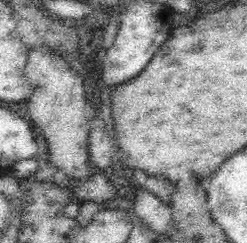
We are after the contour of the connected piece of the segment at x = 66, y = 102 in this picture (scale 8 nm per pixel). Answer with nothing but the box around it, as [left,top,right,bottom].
[26,45,118,203]

